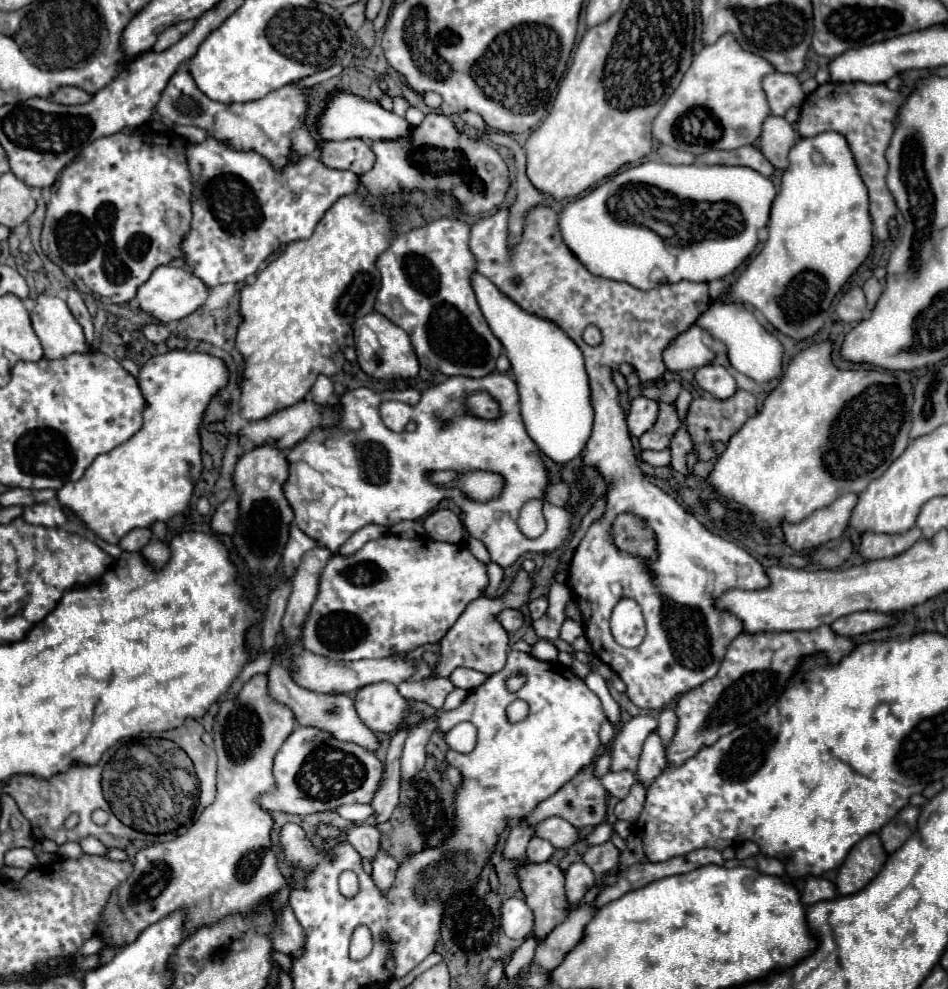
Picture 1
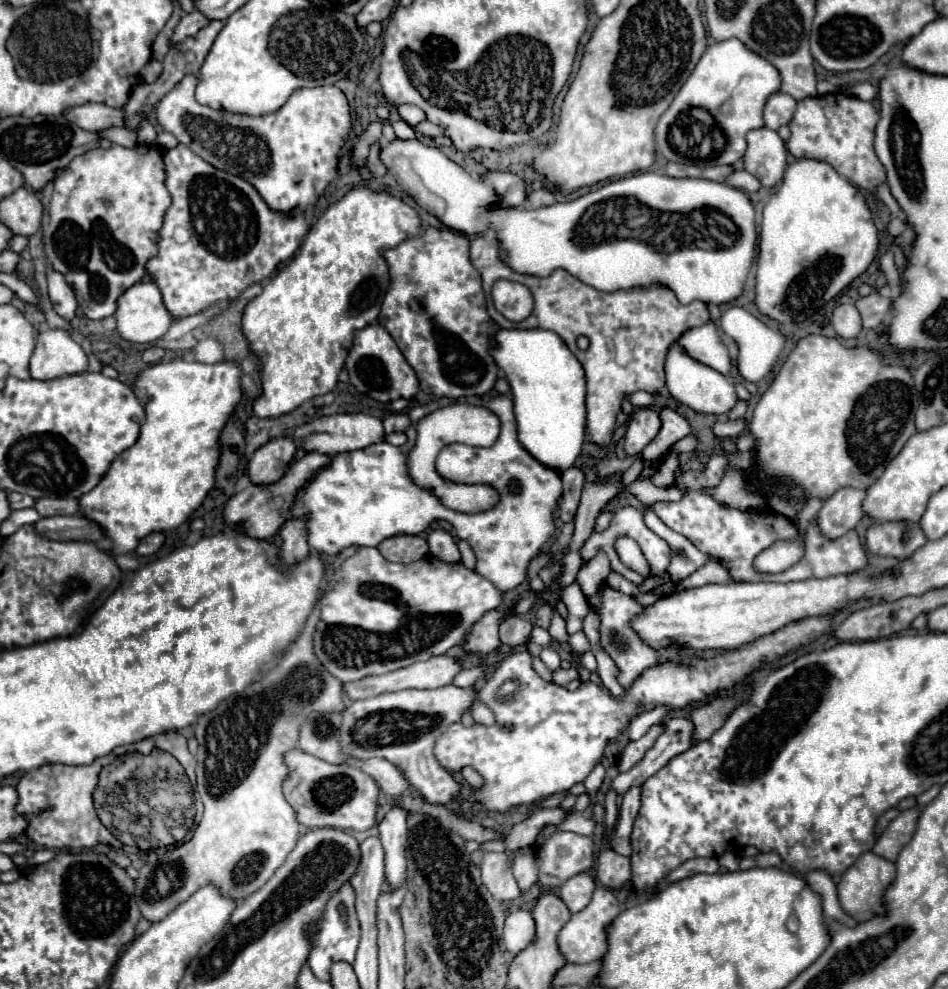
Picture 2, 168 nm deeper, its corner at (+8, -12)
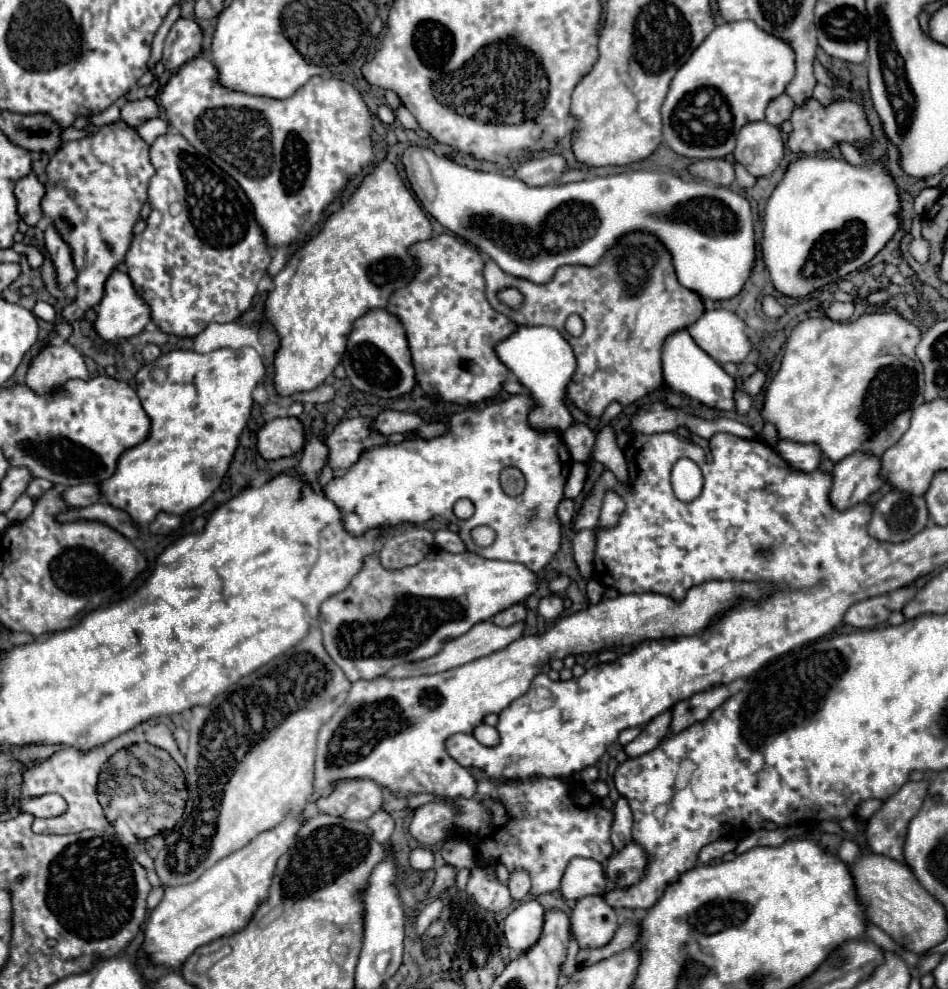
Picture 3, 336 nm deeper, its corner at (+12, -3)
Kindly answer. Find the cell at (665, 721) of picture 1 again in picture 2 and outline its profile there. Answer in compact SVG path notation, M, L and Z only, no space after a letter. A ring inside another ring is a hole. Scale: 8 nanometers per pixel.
M670 718L668 722L664 722L664 732L658 736L654 746L634 768L618 774L612 780L610 790L622 796L626 794L628 788L644 784L644 780L648 780L652 774L664 768L672 758L690 748L690 736L692 736L692 722L688 718Z

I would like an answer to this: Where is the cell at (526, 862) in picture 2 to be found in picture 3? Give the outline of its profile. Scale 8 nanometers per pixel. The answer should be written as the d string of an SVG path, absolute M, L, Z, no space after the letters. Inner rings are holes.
M514 871L510 873L510 883L508 883L510 895L514 901L522 901L528 897L530 891L530 875L526 871Z

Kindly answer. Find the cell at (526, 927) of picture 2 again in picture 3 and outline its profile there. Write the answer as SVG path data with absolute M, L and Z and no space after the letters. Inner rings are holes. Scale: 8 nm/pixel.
M522 901L504 921L504 935L516 953L524 953L542 935L546 909L536 901Z

